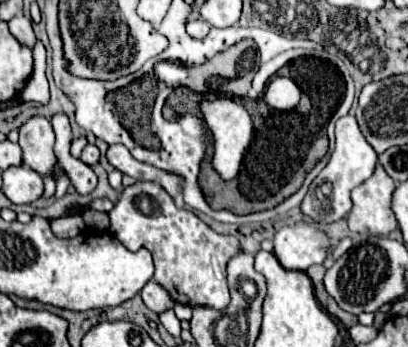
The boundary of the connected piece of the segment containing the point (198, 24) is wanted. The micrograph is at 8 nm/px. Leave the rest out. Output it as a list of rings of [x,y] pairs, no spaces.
[[[195,19],[195,21],[189,21],[187,23],[187,33],[195,39],[201,39],[209,33],[209,23],[203,21],[203,19]]]

